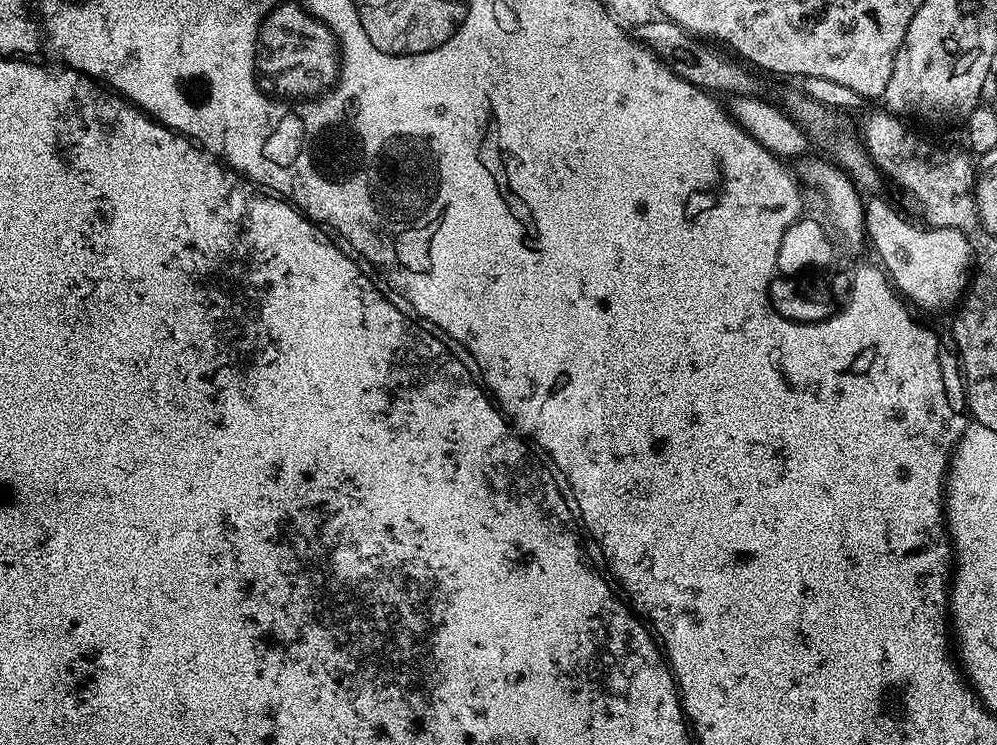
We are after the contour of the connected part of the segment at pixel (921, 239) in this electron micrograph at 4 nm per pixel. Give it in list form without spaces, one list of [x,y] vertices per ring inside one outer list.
[[[880,196],[867,197],[864,226],[874,244],[879,263],[893,285],[909,300],[930,310],[953,307],[968,287],[974,270],[974,248],[971,237],[954,226],[918,226]]]

